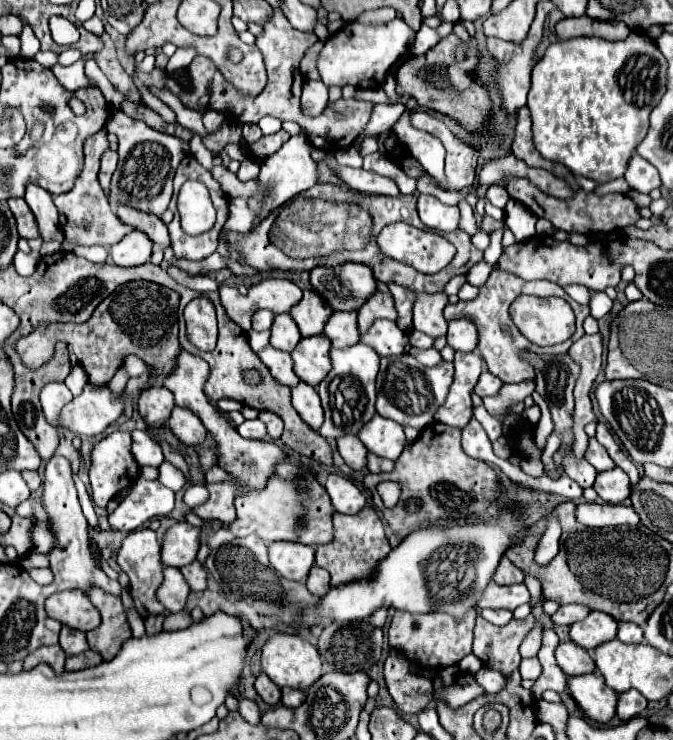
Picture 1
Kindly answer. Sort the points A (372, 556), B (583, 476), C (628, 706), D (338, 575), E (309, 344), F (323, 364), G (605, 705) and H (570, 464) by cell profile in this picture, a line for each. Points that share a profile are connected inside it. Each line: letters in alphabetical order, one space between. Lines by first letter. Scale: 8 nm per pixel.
A D
B H
C
E F
G

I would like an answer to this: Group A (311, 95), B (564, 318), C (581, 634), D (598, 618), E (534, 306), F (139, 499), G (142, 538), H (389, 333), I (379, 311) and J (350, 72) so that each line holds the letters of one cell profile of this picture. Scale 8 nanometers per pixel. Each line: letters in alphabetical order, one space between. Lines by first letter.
A
B E
C D
F
G
H
I
J

